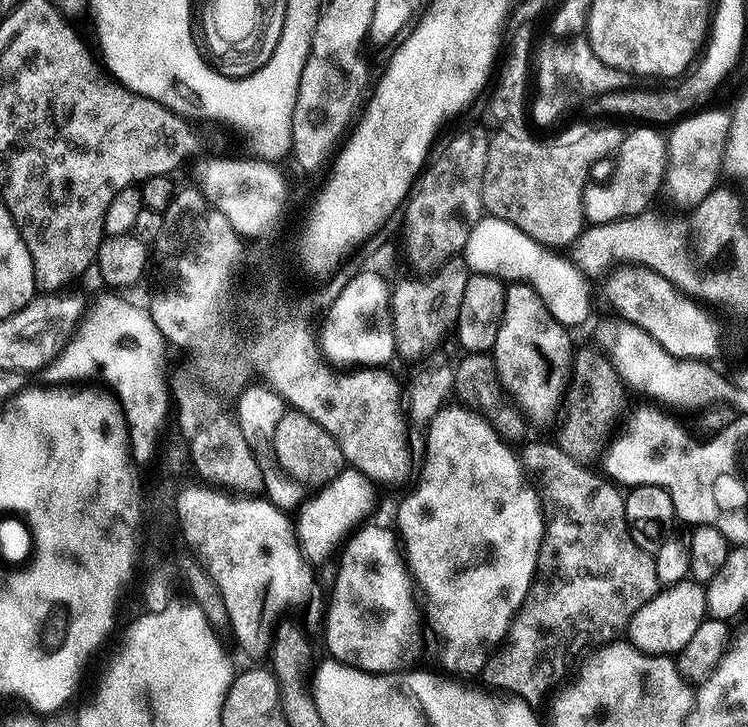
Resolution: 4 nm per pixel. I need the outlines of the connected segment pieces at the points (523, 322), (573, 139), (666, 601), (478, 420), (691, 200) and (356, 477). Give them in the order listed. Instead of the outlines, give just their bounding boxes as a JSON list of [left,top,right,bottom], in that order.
[[490,283,574,420],[482,122,625,250],[626,578,708,656],[395,402,546,674],[666,107,732,206],[294,466,374,566]]

